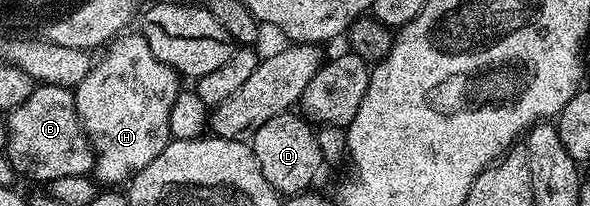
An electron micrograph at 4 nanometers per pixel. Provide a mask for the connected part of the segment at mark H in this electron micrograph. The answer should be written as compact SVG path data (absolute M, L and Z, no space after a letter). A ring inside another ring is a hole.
M123 34L118 37L110 45L109 51L103 58L103 61L94 63L89 74L75 87L75 105L77 106L77 114L79 120L83 124L83 129L87 132L87 137L91 140L91 147L95 149L95 166L93 169L93 176L96 181L102 182L107 186L119 186L119 183L130 181L131 177L136 172L145 170L145 166L149 166L149 162L153 162L153 158L157 158L157 154L161 154L161 150L165 150L165 146L170 144L173 137L171 134L171 127L169 126L169 114L173 110L173 102L177 98L177 94L181 91L180 77L169 66L165 66L153 54L153 50L149 50L149 46L145 42L142 34L135 34L135 36L127 36Z

